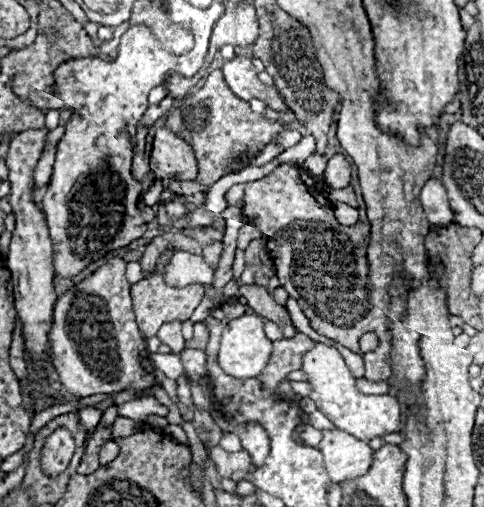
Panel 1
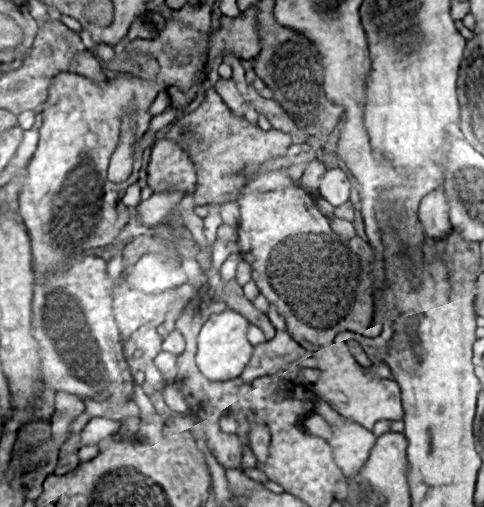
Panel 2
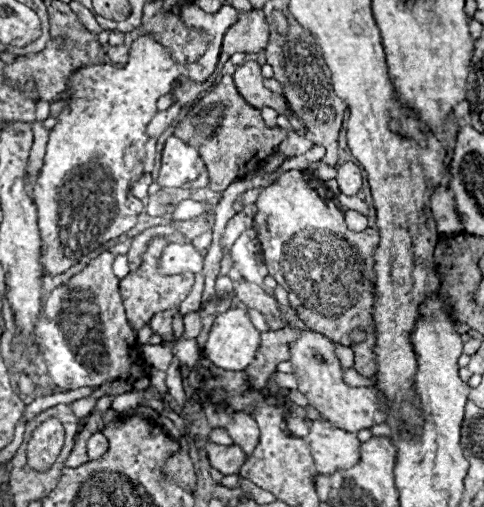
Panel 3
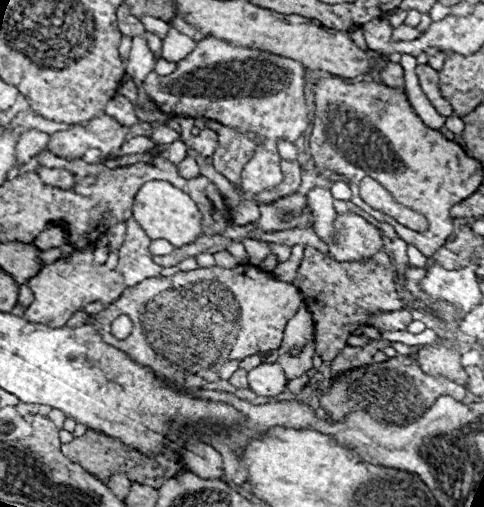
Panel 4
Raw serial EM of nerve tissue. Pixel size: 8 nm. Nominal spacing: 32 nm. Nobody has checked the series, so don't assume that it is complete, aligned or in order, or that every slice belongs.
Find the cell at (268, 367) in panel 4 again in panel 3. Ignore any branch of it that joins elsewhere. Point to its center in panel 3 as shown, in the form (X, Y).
(350, 177)

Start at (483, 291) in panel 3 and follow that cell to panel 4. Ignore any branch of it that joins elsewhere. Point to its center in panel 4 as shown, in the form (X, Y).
(120, 486)

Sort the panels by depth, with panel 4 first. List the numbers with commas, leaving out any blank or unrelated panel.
4, 2, 1, 3

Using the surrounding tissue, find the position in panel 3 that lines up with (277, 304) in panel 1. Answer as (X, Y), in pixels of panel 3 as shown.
(267, 297)

